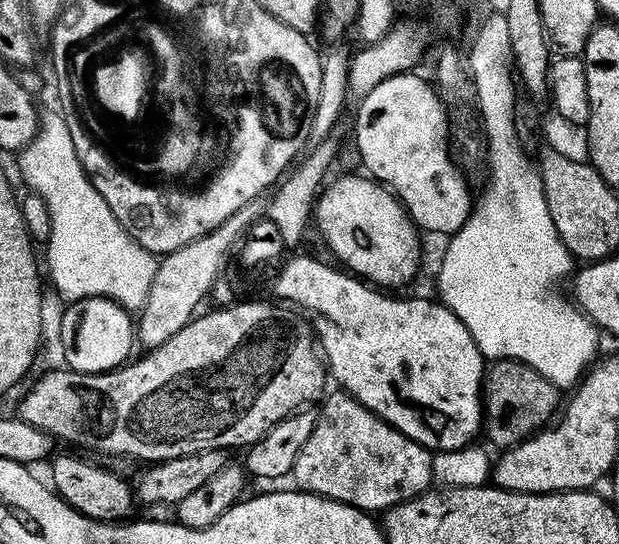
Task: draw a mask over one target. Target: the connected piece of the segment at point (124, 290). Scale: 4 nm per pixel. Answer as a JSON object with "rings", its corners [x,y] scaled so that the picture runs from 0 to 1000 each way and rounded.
{"rings":[[[95,204],[71,206],[65,217],[65,232],[58,237],[58,252],[40,272],[32,274],[29,281],[32,292],[32,324],[45,336],[44,344],[53,353],[60,353],[74,371],[74,379],[81,386],[81,408],[84,410],[84,428],[74,445],[78,456],[78,493],[74,485],[74,507],[84,513],[84,522],[90,528],[94,542],[103,550],[103,555],[142,550],[147,544],[168,544],[173,550],[187,551],[189,557],[205,570],[226,570],[237,555],[237,540],[242,533],[244,515],[249,511],[254,493],[254,472],[244,463],[237,463],[231,452],[212,430],[204,425],[191,408],[191,401],[184,401],[184,393],[178,386],[178,379],[171,379],[171,371],[165,364],[165,357],[158,357],[158,349],[152,349],[152,342],[145,342],[145,335],[139,327],[139,320],[132,313],[132,298],[126,298],[126,283],[120,276],[120,261],[113,254],[113,237],[108,235],[103,215]]]}

